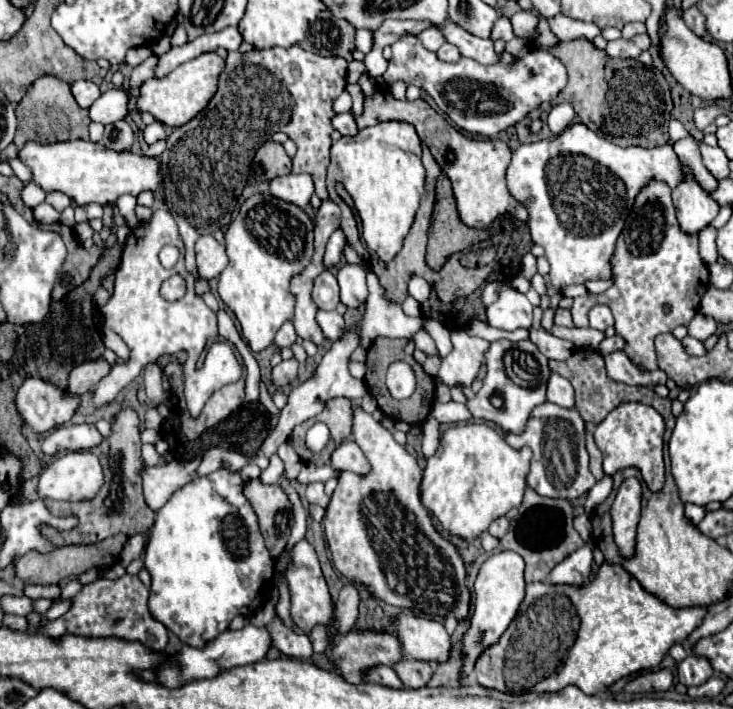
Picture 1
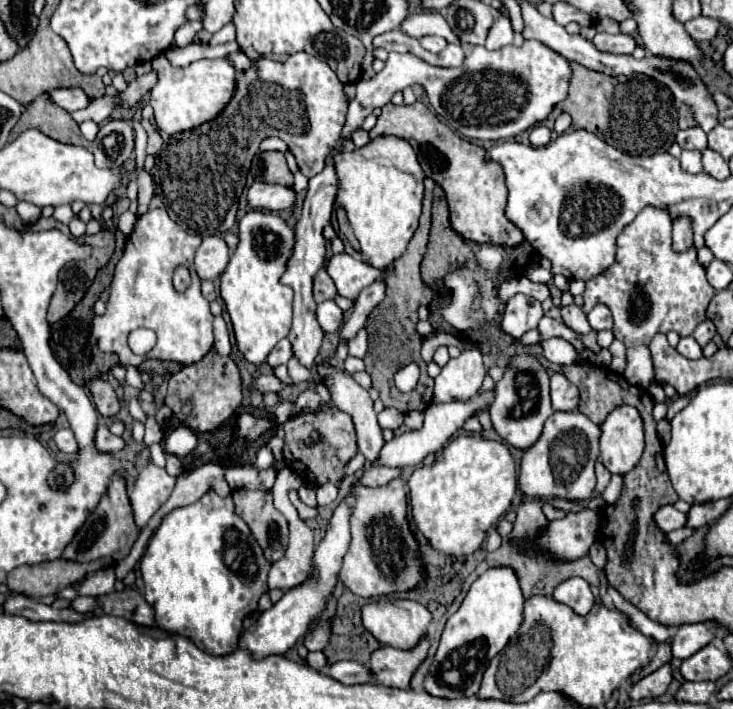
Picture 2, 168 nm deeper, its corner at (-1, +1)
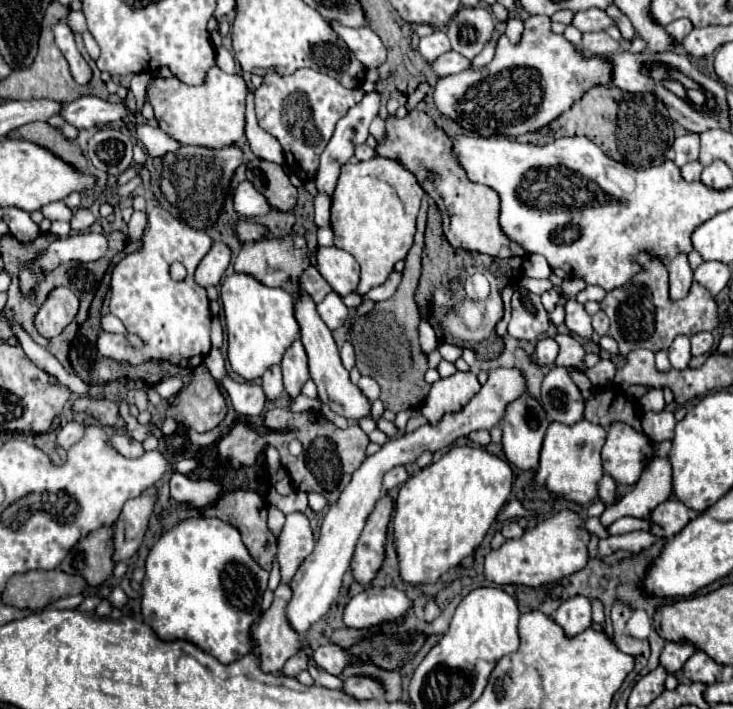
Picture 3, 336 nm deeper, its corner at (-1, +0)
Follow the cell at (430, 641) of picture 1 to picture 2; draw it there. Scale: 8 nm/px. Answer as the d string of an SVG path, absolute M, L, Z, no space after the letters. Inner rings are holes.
M381 598L377 602L369 602L369 604L365 604L361 608L361 622L381 644L405 650L405 648L413 648L427 634L431 614L429 614L429 610L425 606L421 606L415 600Z

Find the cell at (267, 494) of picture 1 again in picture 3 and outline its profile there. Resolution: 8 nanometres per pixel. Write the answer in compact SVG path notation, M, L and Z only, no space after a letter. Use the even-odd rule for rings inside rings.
M243 489L229 491L229 493L221 495L219 501L205 511L205 515L223 517L225 521L231 521L231 525L235 525L241 531L243 543L247 545L247 549L255 557L255 561L259 561L259 565L263 565L263 569L271 571L273 559L277 555L277 537L271 533L271 529L267 525L267 503L255 491L243 491Z

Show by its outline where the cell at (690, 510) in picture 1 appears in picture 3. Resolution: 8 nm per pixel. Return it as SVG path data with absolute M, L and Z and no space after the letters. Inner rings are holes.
M621 517L613 525L609 525L609 534L621 535L621 533L637 531L637 529L645 529L645 531L651 529L651 521L649 519L639 519L639 517Z

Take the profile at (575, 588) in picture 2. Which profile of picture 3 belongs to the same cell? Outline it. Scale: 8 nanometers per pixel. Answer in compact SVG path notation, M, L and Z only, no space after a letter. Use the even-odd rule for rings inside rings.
M575 595L563 601L555 611L555 621L563 625L567 635L581 633L583 629L591 627L591 601L583 595Z

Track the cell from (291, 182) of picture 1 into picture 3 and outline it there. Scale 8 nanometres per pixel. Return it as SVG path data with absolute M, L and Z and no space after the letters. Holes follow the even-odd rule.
M249 181L239 183L239 187L237 187L235 195L233 195L233 201L235 201L237 213L245 215L245 217L267 215L271 211L269 201Z

